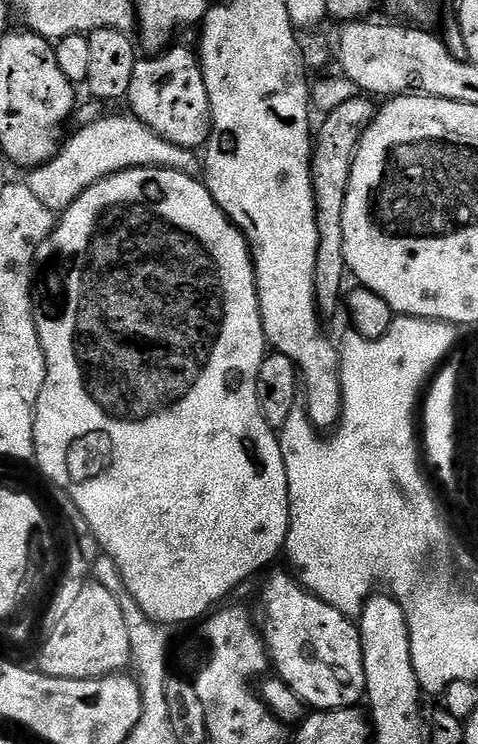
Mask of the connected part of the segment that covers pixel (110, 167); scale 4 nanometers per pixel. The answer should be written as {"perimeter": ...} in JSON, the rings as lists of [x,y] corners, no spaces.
{"perimeter":[[[105,114],[99,120],[86,124],[75,129],[77,132],[67,137],[60,152],[52,160],[48,160],[43,166],[33,169],[26,182],[34,194],[41,199],[42,204],[52,212],[62,214],[83,194],[90,186],[94,186],[100,180],[119,177],[121,174],[128,174],[133,170],[142,168],[169,168],[178,170],[178,174],[199,177],[202,172],[202,160],[193,149],[174,146],[174,142],[166,142],[150,126],[146,126],[136,116],[125,114],[125,116],[111,116]]]}

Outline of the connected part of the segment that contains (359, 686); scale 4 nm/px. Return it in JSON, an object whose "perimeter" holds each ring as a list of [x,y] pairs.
{"perimeter":[[[284,572],[274,573],[265,582],[264,593],[260,596],[260,616],[258,612],[264,646],[275,675],[309,709],[331,710],[359,705],[366,696],[366,670],[359,627],[349,617],[334,610],[334,606],[306,591],[295,575]]]}

